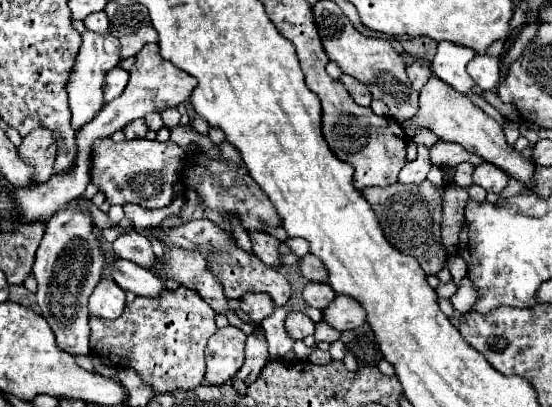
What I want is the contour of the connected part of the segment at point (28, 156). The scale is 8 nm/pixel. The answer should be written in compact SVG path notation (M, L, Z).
M36 129L28 137L24 137L22 145L18 147L18 155L22 155L22 161L34 167L34 183L48 181L54 169L56 155L56 143L52 133L48 129Z

